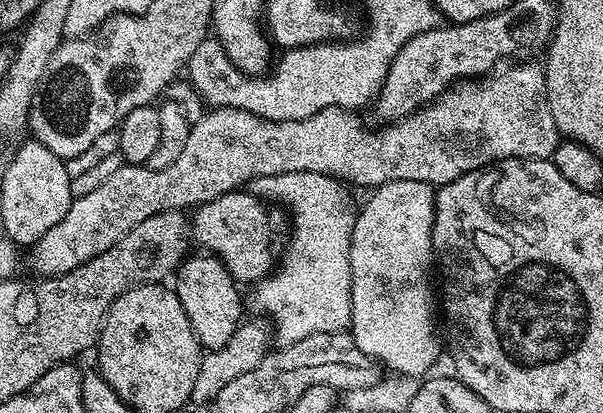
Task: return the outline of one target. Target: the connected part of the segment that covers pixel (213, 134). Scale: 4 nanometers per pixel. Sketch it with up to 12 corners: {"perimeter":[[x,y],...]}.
{"perimeter":[[545,68],[460,82],[374,132],[207,110],[122,164],[29,252],[40,277],[258,176],[442,186],[561,144]]}

